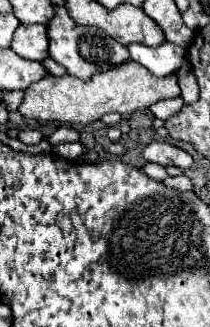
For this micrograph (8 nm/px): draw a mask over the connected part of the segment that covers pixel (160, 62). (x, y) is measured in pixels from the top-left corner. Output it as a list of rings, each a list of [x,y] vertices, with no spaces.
[[[164,41],[158,47],[132,43],[128,45],[128,51],[130,51],[132,61],[138,61],[140,65],[144,65],[148,71],[152,71],[158,77],[170,75],[178,71],[182,65],[186,65],[186,49],[172,45],[168,41]]]

